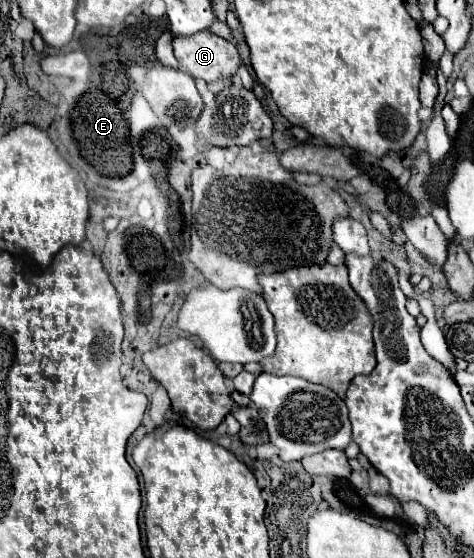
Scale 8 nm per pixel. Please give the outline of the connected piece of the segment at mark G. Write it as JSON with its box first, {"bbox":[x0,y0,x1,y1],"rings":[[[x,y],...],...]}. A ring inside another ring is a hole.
{"bbox":[173,29,241,83],"rings":[[[209,29],[195,35],[173,37],[173,49],[179,69],[205,79],[207,83],[235,75],[241,63],[237,47],[213,35]]]}

